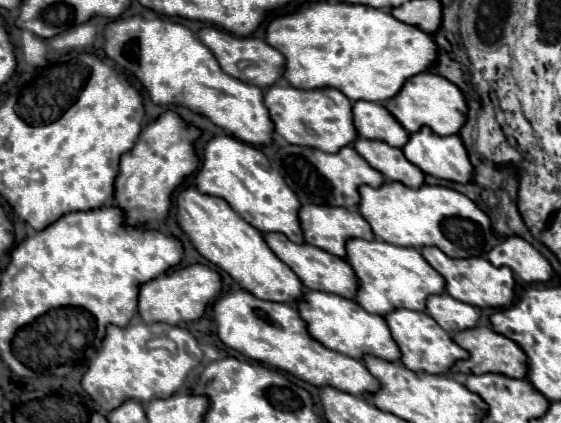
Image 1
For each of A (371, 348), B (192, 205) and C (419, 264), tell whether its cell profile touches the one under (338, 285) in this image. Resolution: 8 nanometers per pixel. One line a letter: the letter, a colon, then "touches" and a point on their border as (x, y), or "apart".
A: touches (330, 293)
B: touches (283, 261)
C: touches (356, 276)

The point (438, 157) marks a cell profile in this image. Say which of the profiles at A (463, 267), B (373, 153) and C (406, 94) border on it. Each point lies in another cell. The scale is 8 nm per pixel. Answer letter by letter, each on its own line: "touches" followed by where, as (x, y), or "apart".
A: apart
B: touches (412, 162)
C: touches (434, 132)

